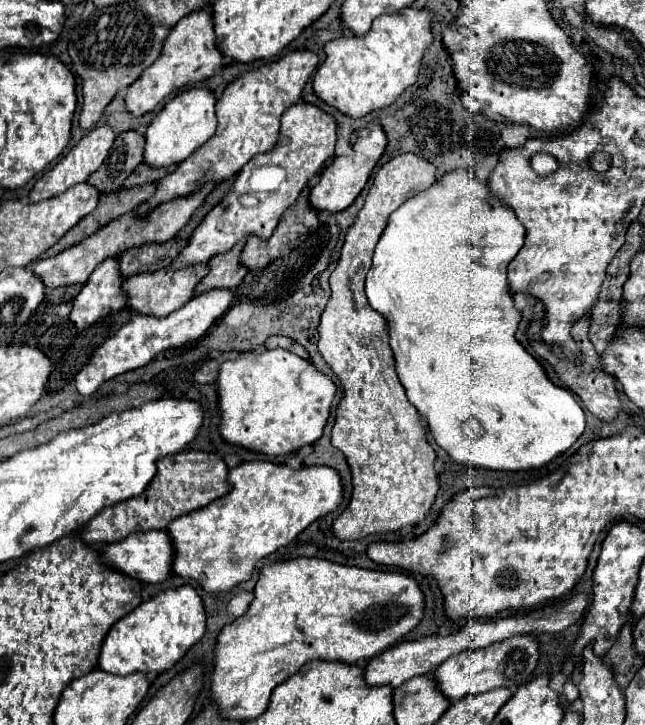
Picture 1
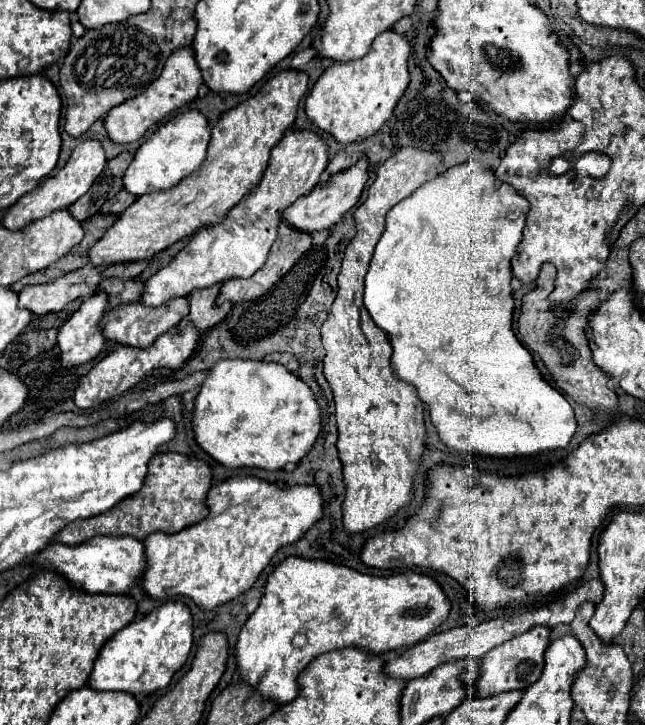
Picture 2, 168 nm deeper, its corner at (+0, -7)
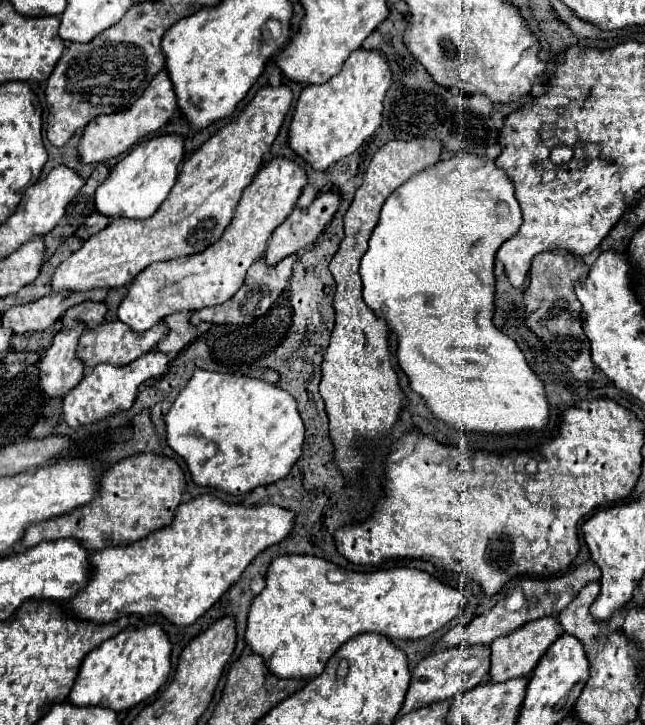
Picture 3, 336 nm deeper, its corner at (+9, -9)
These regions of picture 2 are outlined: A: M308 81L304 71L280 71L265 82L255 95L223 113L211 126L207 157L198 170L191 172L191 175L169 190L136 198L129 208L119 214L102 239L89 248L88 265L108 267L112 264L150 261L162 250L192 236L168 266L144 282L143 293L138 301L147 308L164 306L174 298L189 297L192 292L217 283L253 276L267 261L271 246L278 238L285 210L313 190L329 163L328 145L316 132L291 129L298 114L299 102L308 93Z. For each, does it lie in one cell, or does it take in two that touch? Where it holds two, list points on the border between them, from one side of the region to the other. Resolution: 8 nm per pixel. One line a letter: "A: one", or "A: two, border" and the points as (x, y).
A: two, border (290, 127), (271, 149), (266, 167), (258, 184), (218, 224), (200, 229), (191, 235)

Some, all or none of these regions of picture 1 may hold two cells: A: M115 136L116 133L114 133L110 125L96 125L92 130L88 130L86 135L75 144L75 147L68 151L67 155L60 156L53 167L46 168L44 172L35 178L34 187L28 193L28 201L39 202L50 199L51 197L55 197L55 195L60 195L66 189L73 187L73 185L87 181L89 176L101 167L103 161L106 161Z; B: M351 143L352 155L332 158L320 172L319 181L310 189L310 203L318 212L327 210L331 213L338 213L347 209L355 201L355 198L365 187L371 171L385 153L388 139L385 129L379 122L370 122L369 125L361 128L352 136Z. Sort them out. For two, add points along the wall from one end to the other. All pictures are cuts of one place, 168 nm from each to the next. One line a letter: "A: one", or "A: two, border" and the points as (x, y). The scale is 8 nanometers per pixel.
A: one
B: one

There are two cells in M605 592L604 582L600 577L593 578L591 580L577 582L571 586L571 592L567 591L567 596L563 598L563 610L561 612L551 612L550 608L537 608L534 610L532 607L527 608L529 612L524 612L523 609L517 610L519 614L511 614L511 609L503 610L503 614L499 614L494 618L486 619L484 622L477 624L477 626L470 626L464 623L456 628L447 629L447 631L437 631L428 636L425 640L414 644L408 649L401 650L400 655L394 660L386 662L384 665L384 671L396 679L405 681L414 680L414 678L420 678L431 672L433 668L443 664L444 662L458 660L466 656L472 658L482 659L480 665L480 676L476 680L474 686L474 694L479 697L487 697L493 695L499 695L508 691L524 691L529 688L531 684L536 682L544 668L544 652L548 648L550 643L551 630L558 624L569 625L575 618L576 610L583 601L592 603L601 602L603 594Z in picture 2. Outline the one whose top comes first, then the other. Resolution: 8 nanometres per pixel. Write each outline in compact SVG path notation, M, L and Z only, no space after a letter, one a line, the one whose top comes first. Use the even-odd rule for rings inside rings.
M600 577L586 581L582 580L571 586L571 592L567 591L567 596L563 598L563 610L561 612L551 612L550 608L537 608L537 610L534 610L532 607L529 607L527 608L529 612L519 609L517 610L519 614L511 614L511 609L509 609L503 610L503 614L498 613L494 618L486 619L484 622L477 624L477 626L472 627L464 623L456 628L447 629L447 631L434 632L418 644L401 650L397 658L386 662L384 671L388 676L401 679L406 683L408 680L425 676L433 668L444 662L458 660L466 656L483 659L483 656L491 651L492 648L511 641L511 638L523 635L523 632L530 631L530 628L542 626L553 629L558 624L569 625L574 620L576 610L583 601L601 602L604 592L604 582L602 582Z
M533 627L523 635L511 638L491 651L481 661L480 676L474 686L474 694L479 697L499 695L508 691L524 691L536 682L544 668L544 652L550 643L552 628Z

